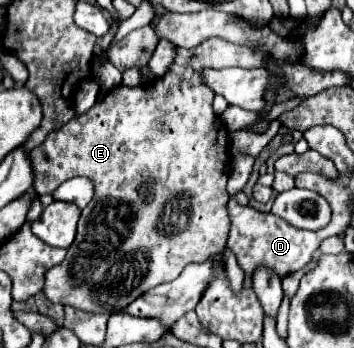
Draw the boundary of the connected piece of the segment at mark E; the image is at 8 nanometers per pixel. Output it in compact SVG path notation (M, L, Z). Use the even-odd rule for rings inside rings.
M208 38L192 50L178 48L164 76L144 86L112 88L102 102L96 102L86 114L72 118L66 126L48 134L48 138L32 150L32 186L40 196L54 192L64 180L74 176L90 176L96 188L94 200L82 210L76 240L68 248L64 262L46 272L44 294L50 302L86 312L112 314L126 308L150 288L178 278L184 266L204 262L226 248L230 230L226 210L230 132L222 126L218 114L214 114L214 92L200 80L200 72L206 66L262 68L264 62L266 58L260 50L232 44L224 38Z

